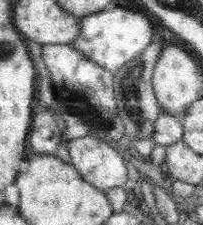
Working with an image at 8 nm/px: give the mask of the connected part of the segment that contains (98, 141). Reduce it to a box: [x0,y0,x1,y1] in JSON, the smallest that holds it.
[70,135,128,190]

